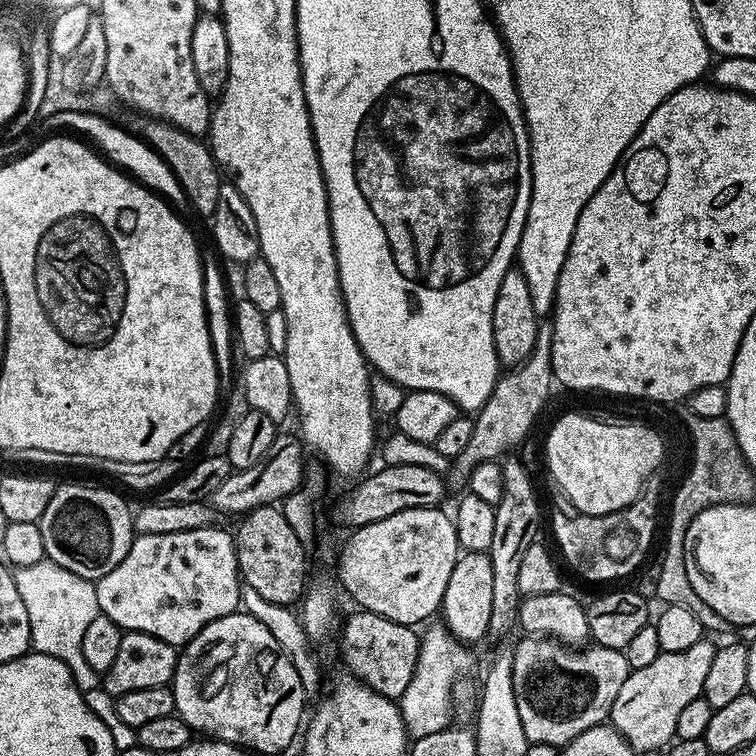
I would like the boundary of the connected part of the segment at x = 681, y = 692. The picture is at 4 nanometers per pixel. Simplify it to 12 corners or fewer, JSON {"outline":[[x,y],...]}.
{"outline":[[717,645],[661,652],[622,682],[610,723],[636,753],[673,743]]}

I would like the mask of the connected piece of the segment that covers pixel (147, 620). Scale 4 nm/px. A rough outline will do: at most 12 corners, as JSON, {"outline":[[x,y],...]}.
{"outline":[[220,526],[136,536],[95,586],[124,632],[187,645],[237,611]]}

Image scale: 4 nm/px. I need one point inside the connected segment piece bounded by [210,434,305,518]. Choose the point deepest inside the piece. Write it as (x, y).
(280, 474)

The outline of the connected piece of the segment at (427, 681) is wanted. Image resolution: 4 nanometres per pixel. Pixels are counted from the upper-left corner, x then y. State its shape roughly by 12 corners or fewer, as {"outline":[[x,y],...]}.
{"outline":[[447,627],[420,636],[398,701],[412,738],[453,723],[452,687],[472,664]]}

